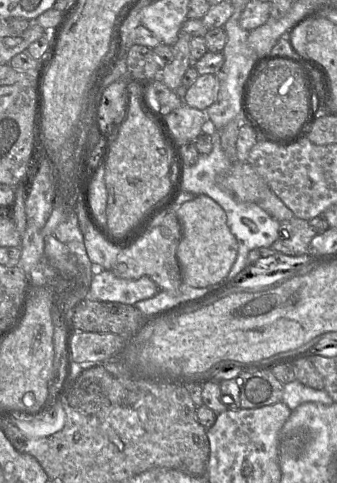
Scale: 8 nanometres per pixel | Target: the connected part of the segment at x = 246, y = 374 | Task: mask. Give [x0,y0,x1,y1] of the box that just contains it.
[219,368,284,410]

